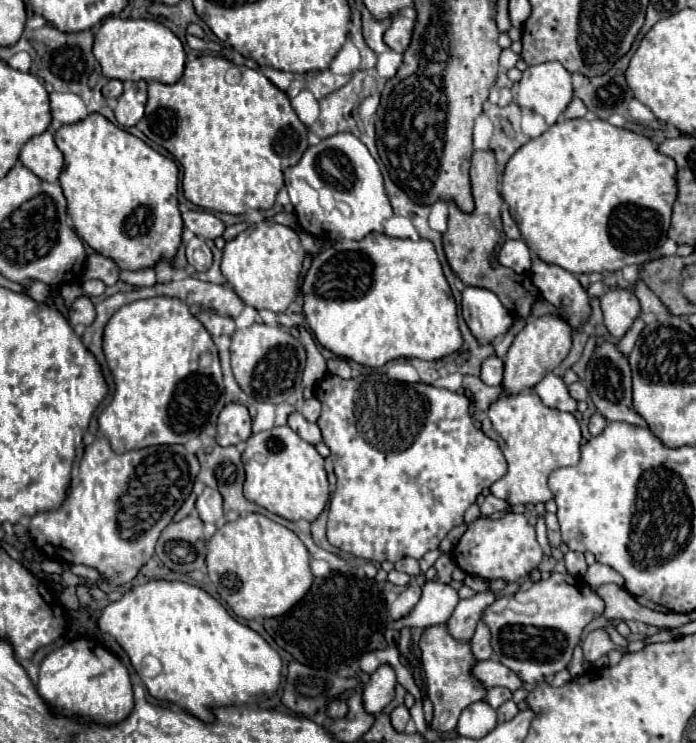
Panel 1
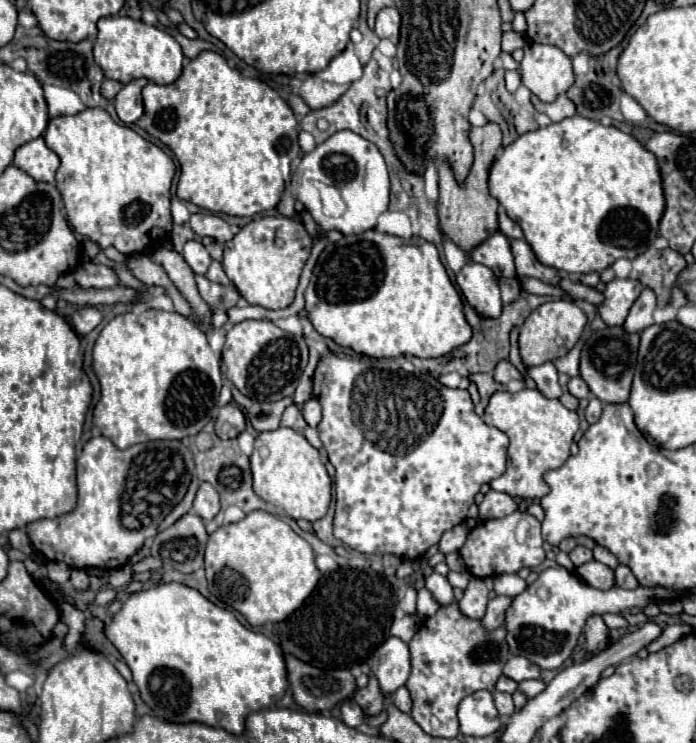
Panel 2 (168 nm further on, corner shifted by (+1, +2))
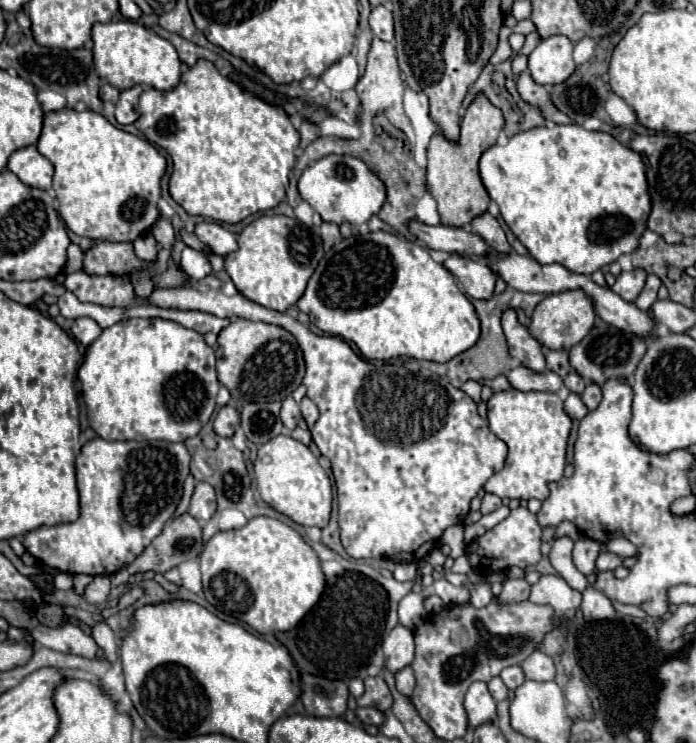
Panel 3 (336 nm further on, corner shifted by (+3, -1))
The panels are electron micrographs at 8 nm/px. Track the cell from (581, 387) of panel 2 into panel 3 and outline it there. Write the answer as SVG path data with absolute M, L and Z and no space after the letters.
M571 372L571 374L565 378L565 386L569 388L569 392L581 396L583 390L585 390L585 386L587 386L587 382L585 382L577 372Z

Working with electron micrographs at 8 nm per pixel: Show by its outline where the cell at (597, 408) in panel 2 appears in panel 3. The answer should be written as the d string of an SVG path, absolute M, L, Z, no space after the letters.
M587 384L581 398L583 398L587 410L595 410L599 406L599 402L601 402L601 388L597 384Z

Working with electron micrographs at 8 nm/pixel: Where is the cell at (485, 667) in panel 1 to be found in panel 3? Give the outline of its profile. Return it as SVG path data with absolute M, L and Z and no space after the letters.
M535 650L529 658L525 658L525 662L521 662L521 668L527 680L553 680L555 678L553 658L549 658L547 654L539 650Z

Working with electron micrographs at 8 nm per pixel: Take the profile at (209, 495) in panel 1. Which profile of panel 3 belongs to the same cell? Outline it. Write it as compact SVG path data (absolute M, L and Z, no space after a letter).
M197 482L193 498L191 498L191 506L189 506L189 514L197 520L209 520L215 512L215 494L213 494L213 486L209 486L207 482Z

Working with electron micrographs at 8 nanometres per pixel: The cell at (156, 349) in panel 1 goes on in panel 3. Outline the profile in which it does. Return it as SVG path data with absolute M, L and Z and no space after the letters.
M125 318L109 328L103 330L103 334L87 348L85 362L79 368L79 380L81 380L81 390L83 390L83 400L87 404L87 416L91 428L105 440L113 442L125 442L125 440L167 440L167 442L185 442L191 436L197 436L199 430L207 424L215 410L215 398L219 392L219 380L215 372L215 352L211 346L205 344L203 336L195 330L183 328L177 322L163 320L163 318Z

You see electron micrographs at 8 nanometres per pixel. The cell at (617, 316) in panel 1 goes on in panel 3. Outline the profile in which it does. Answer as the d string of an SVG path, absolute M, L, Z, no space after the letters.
M643 270L621 272L621 274L617 276L617 282L611 286L611 290L613 290L615 294L619 294L623 300L633 302L633 300L639 296L639 292L643 290L645 278L647 278L647 274L645 274Z

